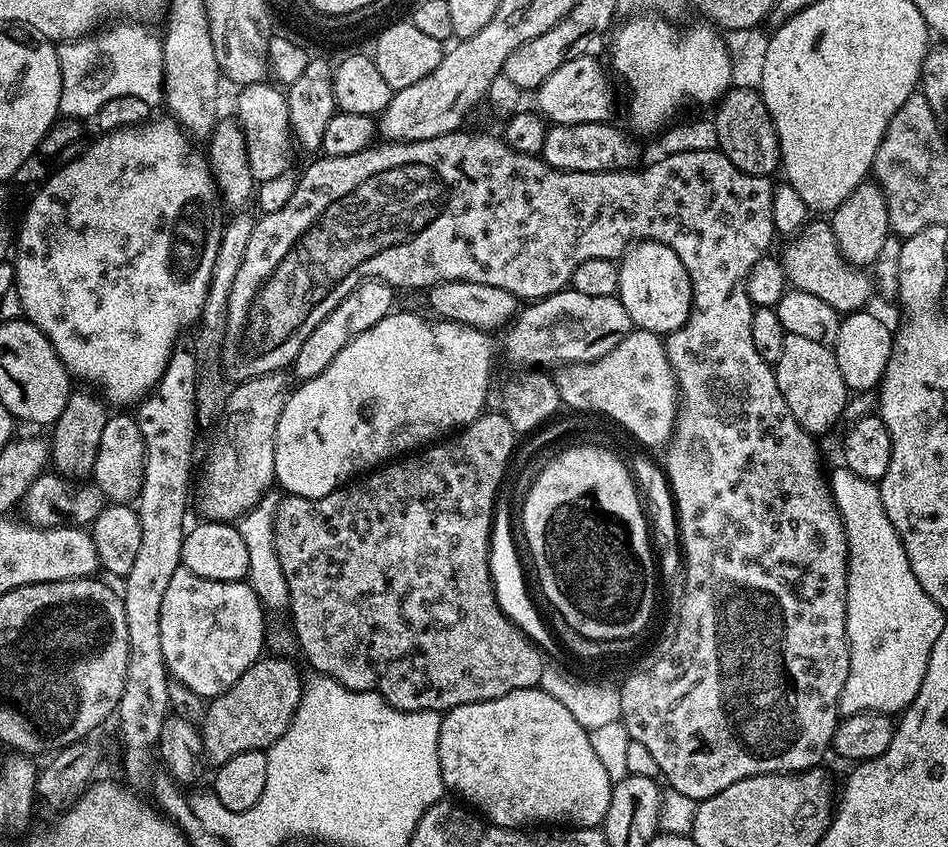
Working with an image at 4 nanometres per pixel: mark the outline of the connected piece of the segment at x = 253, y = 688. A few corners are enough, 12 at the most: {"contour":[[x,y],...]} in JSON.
{"contour":[[280,654],[253,662],[208,708],[206,756],[266,750],[304,697]]}

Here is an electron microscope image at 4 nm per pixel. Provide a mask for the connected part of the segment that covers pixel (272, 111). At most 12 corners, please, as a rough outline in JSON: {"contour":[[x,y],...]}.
{"contour":[[275,83],[237,91],[234,114],[252,179],[283,174],[287,95]]}

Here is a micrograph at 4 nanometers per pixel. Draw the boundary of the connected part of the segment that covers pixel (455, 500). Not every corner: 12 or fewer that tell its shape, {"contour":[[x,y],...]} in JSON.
{"contour":[[503,411],[276,549],[316,674],[399,712],[539,685],[488,557]]}

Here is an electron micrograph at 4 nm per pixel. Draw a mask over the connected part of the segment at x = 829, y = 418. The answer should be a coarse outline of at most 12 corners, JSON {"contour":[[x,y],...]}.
{"contour":[[785,335],[774,371],[809,434],[843,415],[835,351]]}

